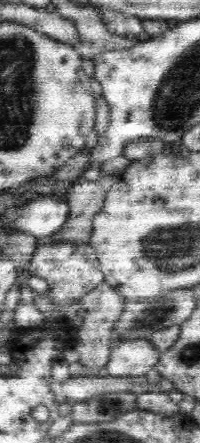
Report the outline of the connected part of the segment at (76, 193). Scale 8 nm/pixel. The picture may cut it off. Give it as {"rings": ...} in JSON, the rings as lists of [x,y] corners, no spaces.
{"rings":[[[107,174],[107,176],[100,176],[94,182],[83,179],[73,183],[73,186],[66,184],[61,187],[61,196],[68,202],[70,208],[69,216],[57,234],[40,238],[38,243],[43,239],[47,243],[61,241],[89,243],[94,216],[103,208],[109,189],[119,181],[117,174]]]}

